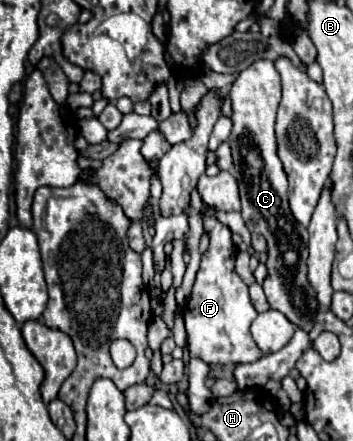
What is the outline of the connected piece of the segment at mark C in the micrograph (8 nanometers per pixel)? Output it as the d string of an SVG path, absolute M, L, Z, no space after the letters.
M258 60L230 88L232 98L232 160L234 178L240 186L242 218L250 232L258 232L268 242L268 276L264 292L270 308L280 310L296 328L310 332L316 322L318 304L312 284L308 284L308 230L296 222L288 206L288 176L276 152L276 112L280 106L280 74L270 60Z

